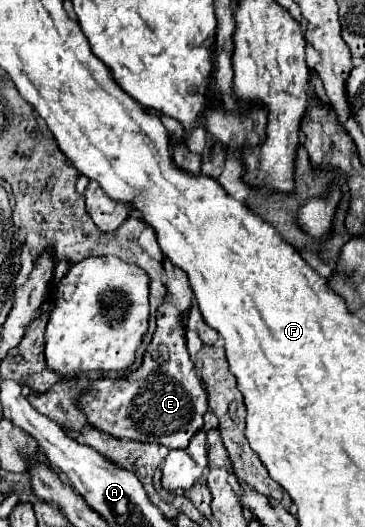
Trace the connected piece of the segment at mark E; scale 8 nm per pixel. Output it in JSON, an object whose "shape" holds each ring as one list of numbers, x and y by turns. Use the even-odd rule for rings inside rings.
{"shape":[[169,258,163,262,165,268,165,286,169,290,165,304,157,312,157,330,153,342,145,352,143,366,133,372,129,378,121,380,97,380,89,392,79,400,81,410,87,414,87,420,95,424,105,434,115,438,129,438,139,442,157,442,167,448,185,450,191,438,205,428,207,392,197,378,195,364,185,346,183,316,191,306,191,288,187,274,177,268]]}

